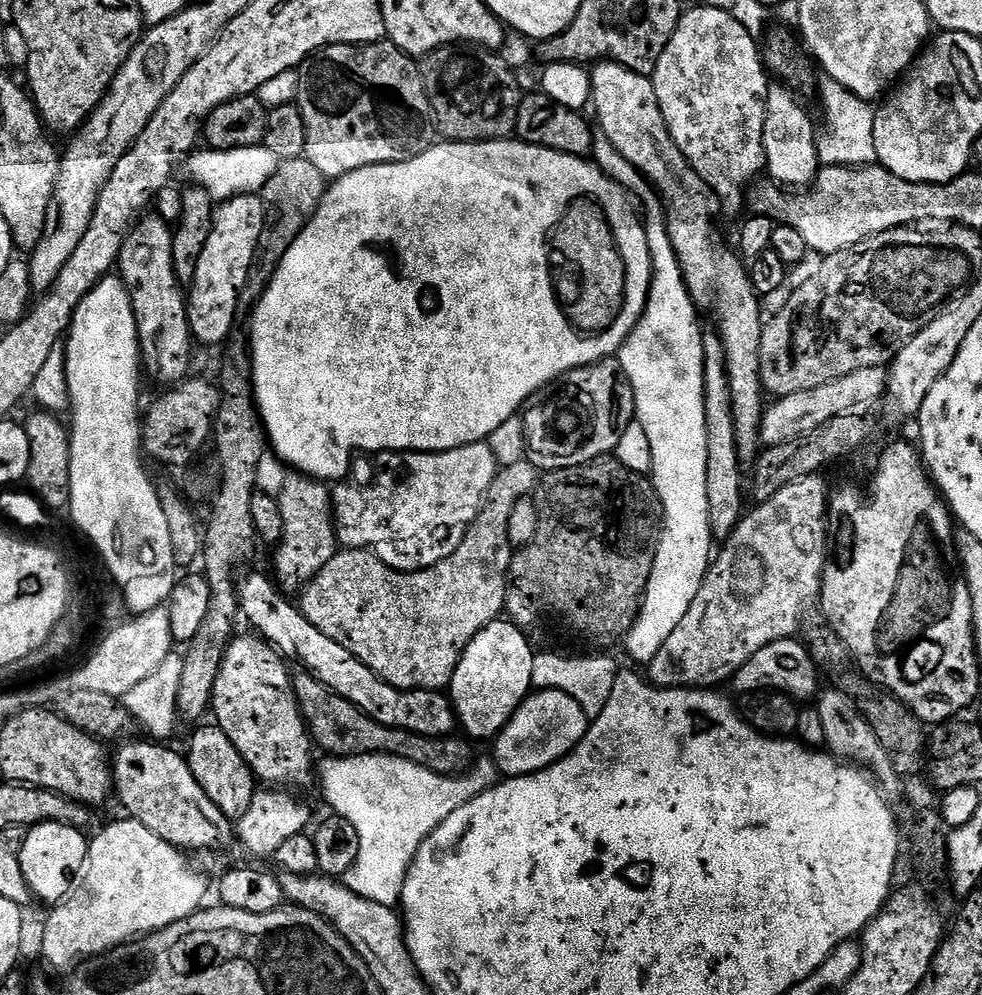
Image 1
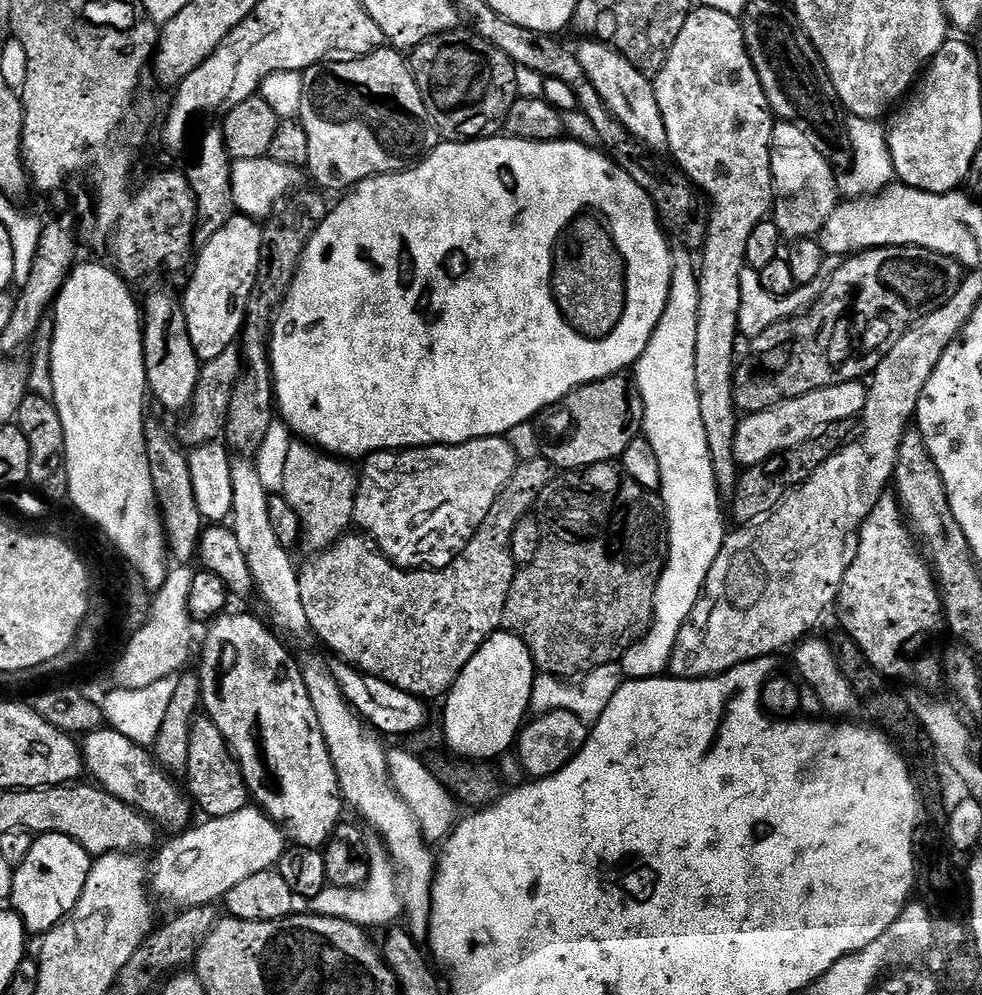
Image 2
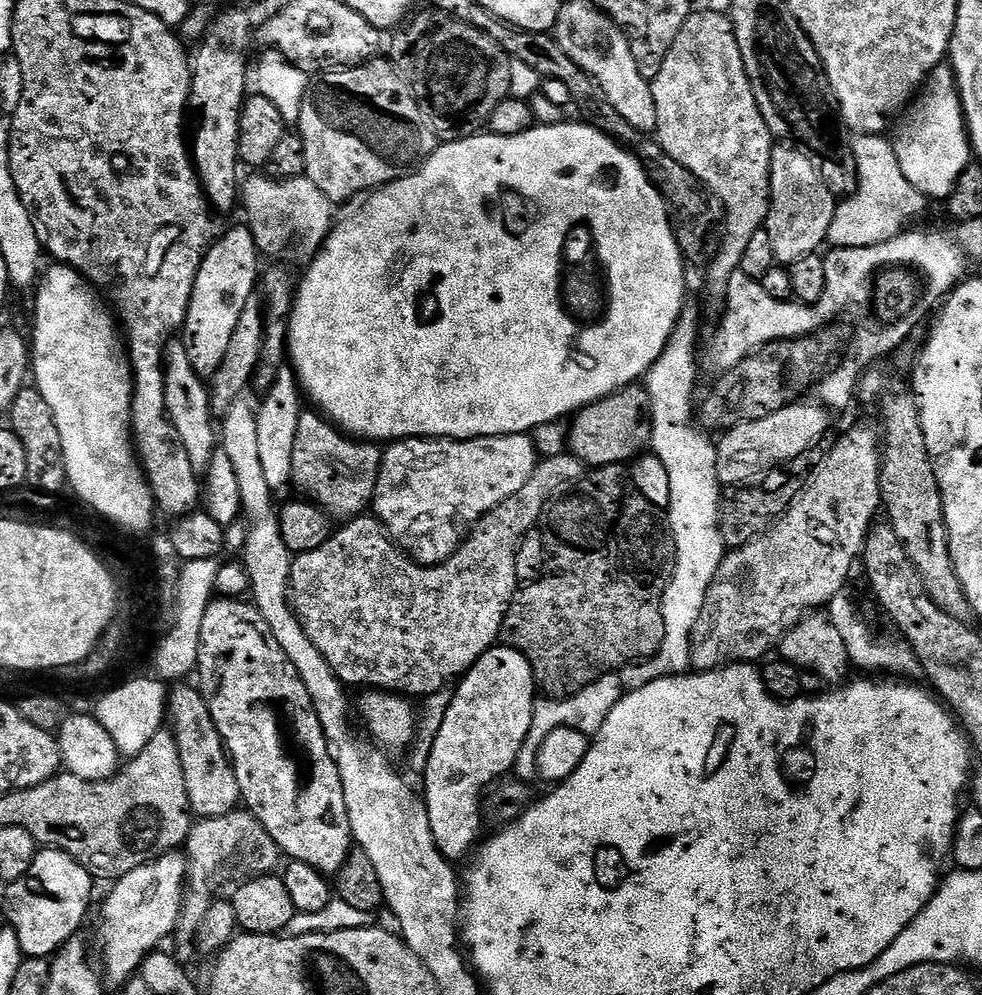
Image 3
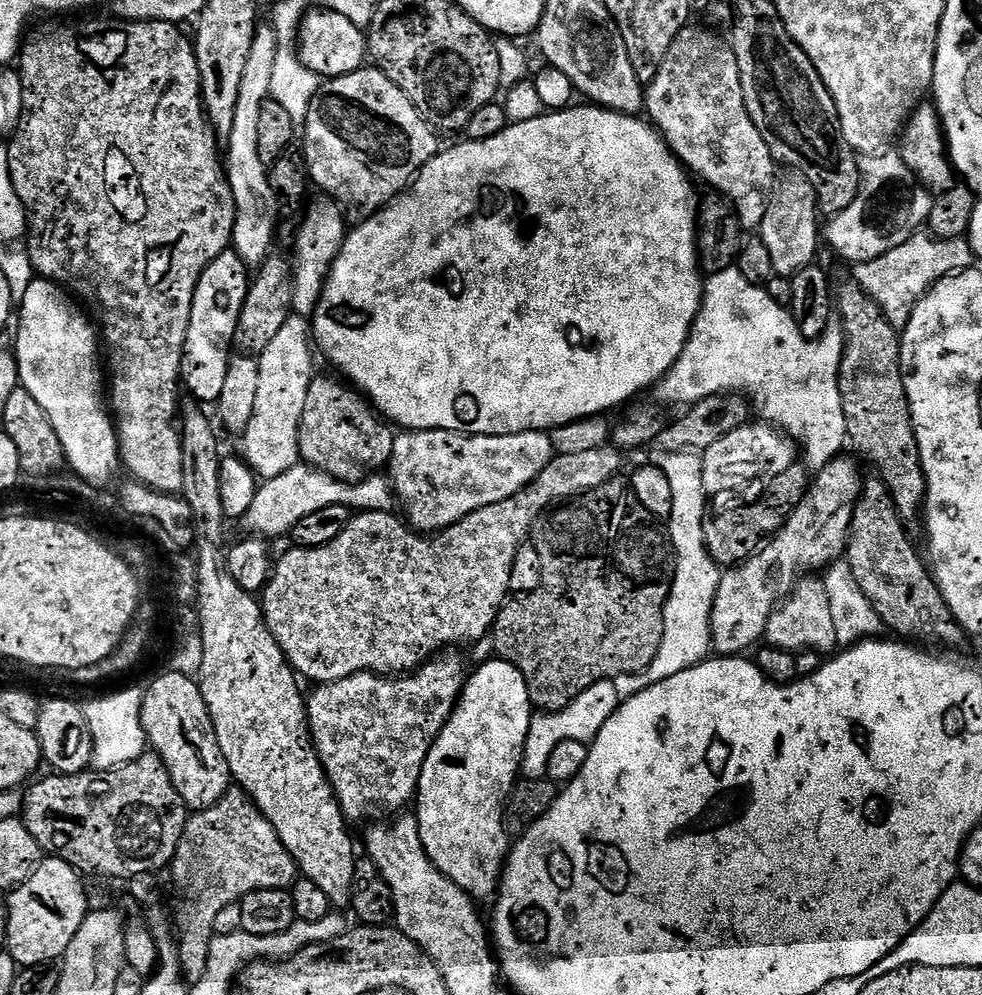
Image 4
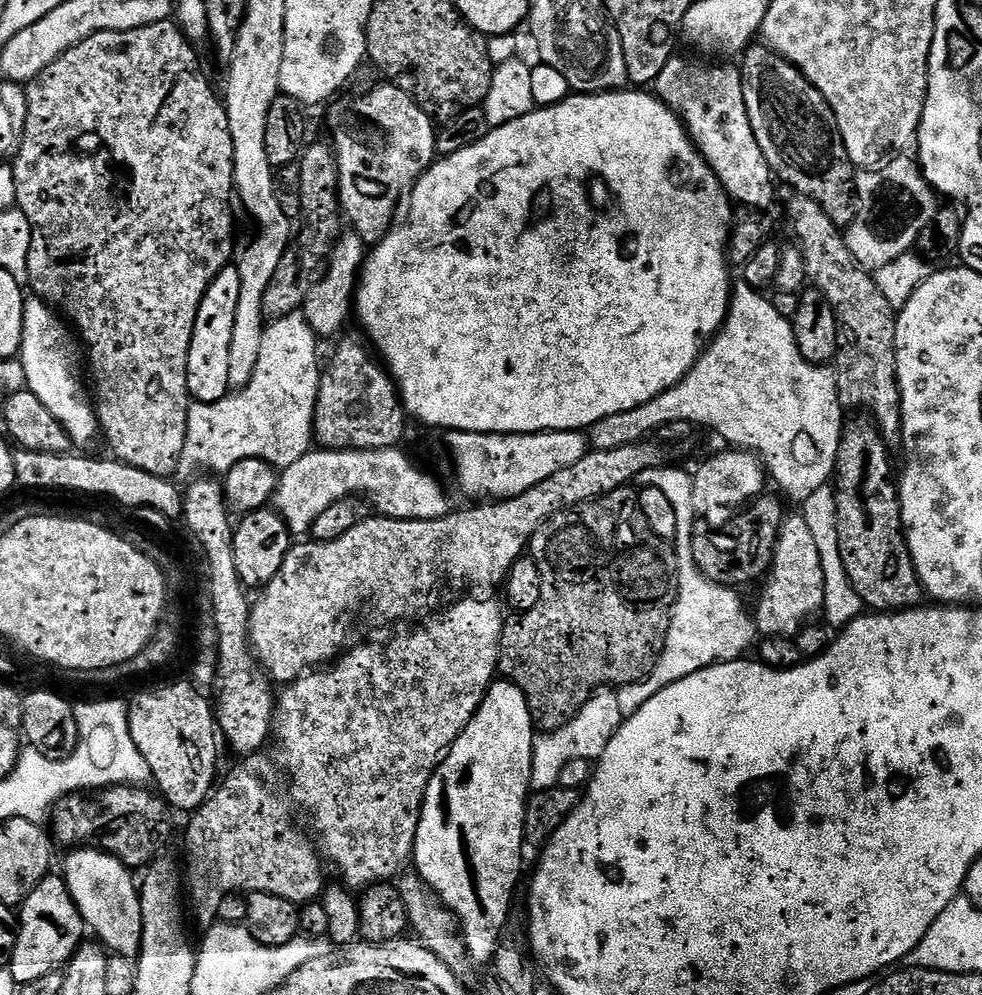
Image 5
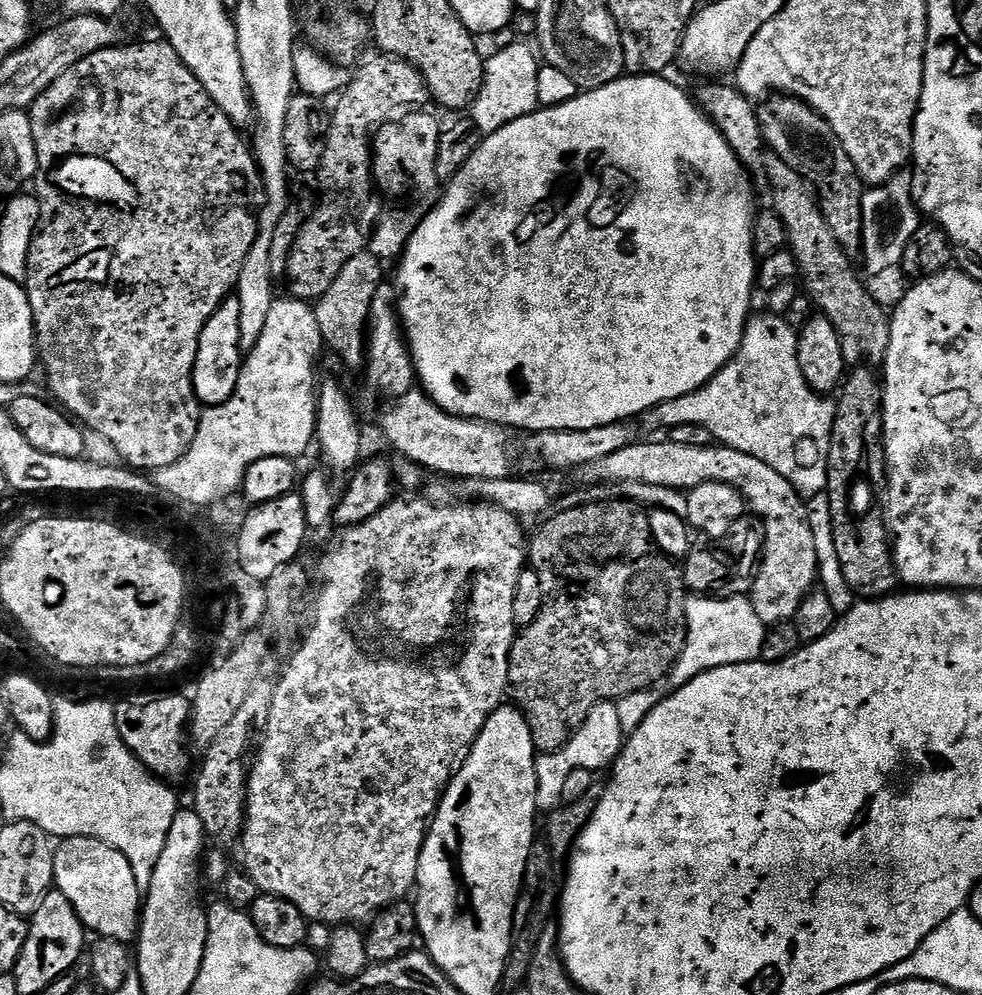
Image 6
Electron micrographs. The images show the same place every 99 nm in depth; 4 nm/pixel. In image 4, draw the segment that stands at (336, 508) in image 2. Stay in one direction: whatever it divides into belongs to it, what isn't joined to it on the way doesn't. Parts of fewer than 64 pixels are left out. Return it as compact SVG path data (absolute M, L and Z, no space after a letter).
M313 375L306 398L306 410L302 412L300 423L300 459L303 463L317 468L319 472L330 474L335 480L356 484L359 480L367 480L369 476L377 475L391 465L397 433L393 425L372 407L371 400L363 392L343 379L332 376Z

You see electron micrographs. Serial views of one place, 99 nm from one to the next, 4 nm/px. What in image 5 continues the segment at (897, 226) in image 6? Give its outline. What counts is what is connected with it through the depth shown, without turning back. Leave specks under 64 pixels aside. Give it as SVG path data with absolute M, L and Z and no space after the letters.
M897 154L879 168L864 170L856 178L856 194L858 203L854 222L845 229L845 240L850 254L860 263L860 267L875 270L894 262L902 254L916 248L916 239L928 231L929 224L938 211L937 193L920 171L920 165L908 154Z

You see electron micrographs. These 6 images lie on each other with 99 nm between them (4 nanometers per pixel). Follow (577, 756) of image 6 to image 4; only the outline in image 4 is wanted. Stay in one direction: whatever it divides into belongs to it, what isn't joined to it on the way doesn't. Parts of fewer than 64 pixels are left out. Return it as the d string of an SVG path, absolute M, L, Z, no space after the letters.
M603 680L594 686L590 686L570 706L566 706L561 712L546 712L533 715L532 725L528 731L528 744L524 748L522 772L527 779L543 780L548 775L548 763L550 756L562 742L582 742L588 744L595 740L602 726L620 707L622 701L615 683L611 680Z

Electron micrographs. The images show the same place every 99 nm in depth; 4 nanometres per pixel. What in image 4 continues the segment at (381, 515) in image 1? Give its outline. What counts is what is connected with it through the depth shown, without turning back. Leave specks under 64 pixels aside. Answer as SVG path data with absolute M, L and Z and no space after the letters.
M404 430L397 435L394 442L390 479L399 503L402 508L404 504L408 511L407 523L417 532L435 534L486 506L494 506L494 502L502 502L518 494L518 490L534 482L534 478L538 478L538 474L546 470L553 455L553 446L547 431L515 432L505 436L468 436L464 432L450 430Z

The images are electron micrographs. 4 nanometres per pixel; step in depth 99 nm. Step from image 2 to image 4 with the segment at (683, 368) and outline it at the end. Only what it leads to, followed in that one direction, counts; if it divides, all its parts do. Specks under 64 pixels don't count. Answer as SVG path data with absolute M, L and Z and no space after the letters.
M665 452L659 458L661 460L658 460L658 466L662 470L662 474L666 474L666 479L670 481L670 491L674 493L674 510L666 521L666 531L671 539L672 549L676 552L676 577L672 583L672 593L668 595L668 601L664 607L662 646L658 650L654 662L650 662L650 666L646 666L646 670L620 676L614 681L621 701L634 698L634 694L638 694L666 678L674 678L674 674L682 674L682 670L695 668L697 664L704 663L709 659L714 648L712 644L712 607L718 594L722 569L720 565L712 561L712 556L708 552L708 543L704 537L706 527L704 511L707 510L708 503L710 503L710 497L704 490L704 461L694 452Z

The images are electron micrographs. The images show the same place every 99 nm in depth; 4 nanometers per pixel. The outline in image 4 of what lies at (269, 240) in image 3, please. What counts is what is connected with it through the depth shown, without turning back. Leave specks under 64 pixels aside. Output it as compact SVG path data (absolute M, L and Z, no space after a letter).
M320 198L308 208L304 216L304 225L296 236L296 260L292 276L294 277L294 298L292 311L298 316L311 317L324 293L324 284L332 272L336 259L343 250L345 237L350 231L350 224L344 221L345 209L340 201L331 198Z

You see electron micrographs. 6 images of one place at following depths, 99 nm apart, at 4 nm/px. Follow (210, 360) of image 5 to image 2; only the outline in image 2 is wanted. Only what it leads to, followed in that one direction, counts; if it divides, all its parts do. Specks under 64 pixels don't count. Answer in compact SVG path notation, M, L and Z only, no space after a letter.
M234 214L212 236L207 237L203 247L199 249L200 257L192 268L192 277L184 288L182 303L186 314L186 330L190 330L190 346L194 346L194 354L202 362L218 358L222 350L233 347L240 339L240 331L244 329L244 315L248 313L250 294L254 290L254 282L260 265L260 252L264 248L264 234L261 225L251 216Z

